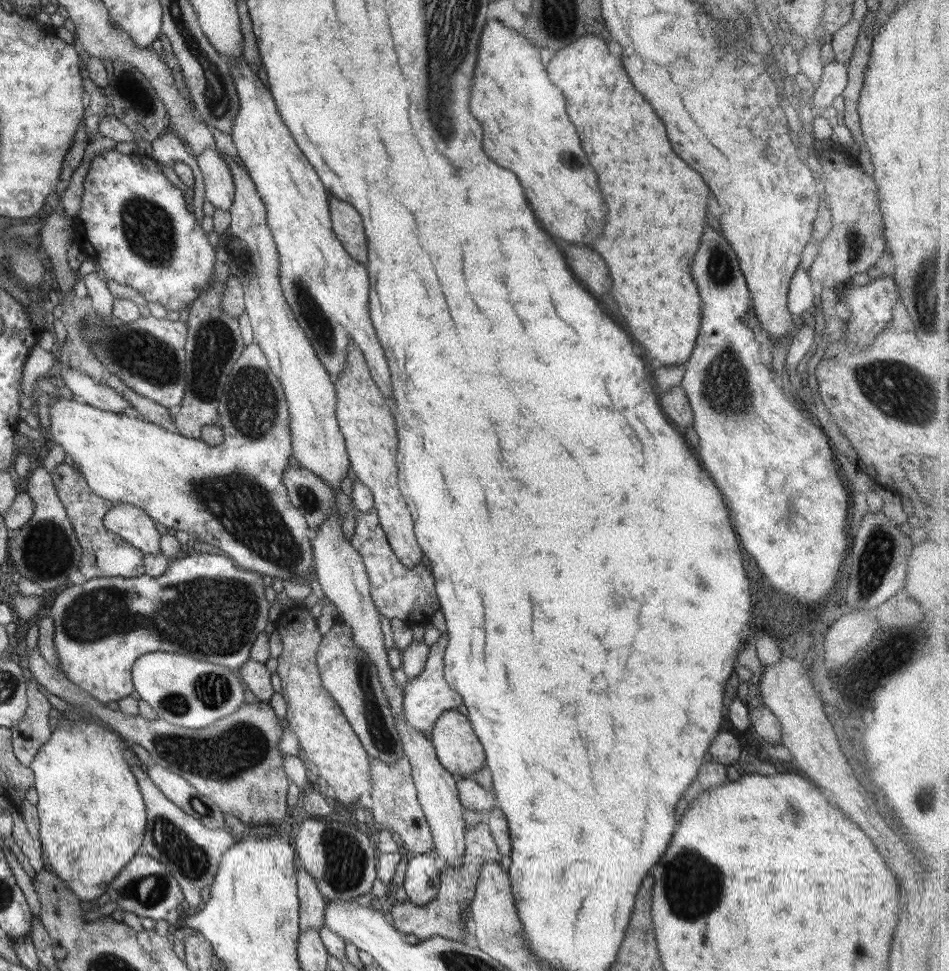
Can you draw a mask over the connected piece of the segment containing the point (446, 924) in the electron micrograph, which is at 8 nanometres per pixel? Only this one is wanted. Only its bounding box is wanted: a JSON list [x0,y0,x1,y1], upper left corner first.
[391,822,499,943]

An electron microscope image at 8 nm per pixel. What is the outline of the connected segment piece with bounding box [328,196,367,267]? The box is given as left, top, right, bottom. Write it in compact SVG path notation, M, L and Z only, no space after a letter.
M334 196L328 197L330 223L333 232L345 252L364 267L367 264L367 242L361 228L359 214L347 204Z

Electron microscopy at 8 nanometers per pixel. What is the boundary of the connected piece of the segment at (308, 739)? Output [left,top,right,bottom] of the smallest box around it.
[272,604,371,805]

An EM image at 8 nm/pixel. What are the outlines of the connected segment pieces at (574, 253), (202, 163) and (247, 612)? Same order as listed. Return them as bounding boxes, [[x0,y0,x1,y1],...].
[[565,246,611,296],[196,148,234,212],[49,554,270,703]]

